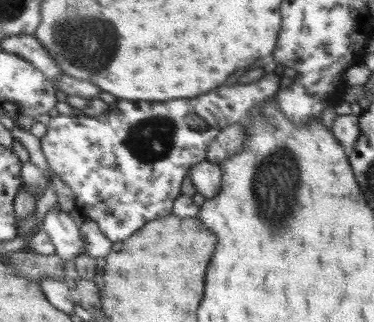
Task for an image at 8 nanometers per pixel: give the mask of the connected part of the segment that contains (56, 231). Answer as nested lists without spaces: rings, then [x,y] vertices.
[[[59,206],[46,213],[43,218],[43,231],[49,235],[56,255],[64,261],[76,259],[83,254],[80,228]]]

